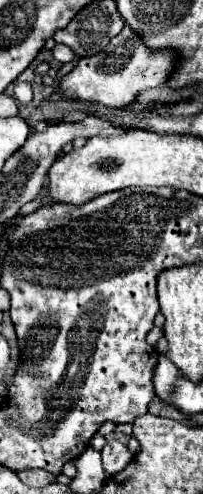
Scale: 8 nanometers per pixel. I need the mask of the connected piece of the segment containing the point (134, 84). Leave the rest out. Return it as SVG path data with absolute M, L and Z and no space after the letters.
M124 26L122 32L110 40L106 50L90 58L80 58L74 70L60 80L58 90L72 100L102 104L106 108L124 108L138 100L138 96L146 90L164 84L170 78L174 66L176 56L172 50L152 52L142 44L138 34L132 34L128 26Z

